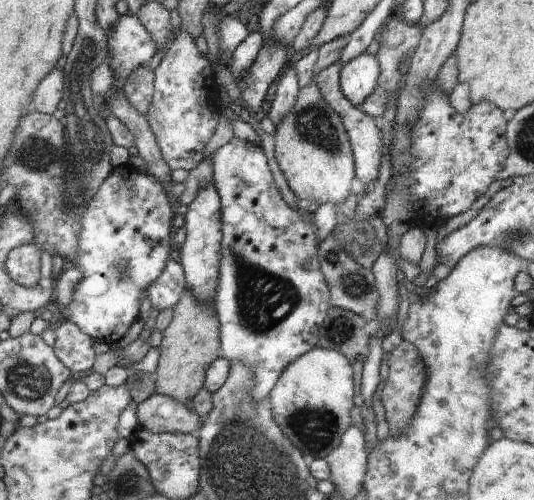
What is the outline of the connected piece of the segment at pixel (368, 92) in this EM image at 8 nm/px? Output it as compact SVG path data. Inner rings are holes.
M360 54L341 70L341 87L346 98L360 107L380 86L383 67L376 55Z

